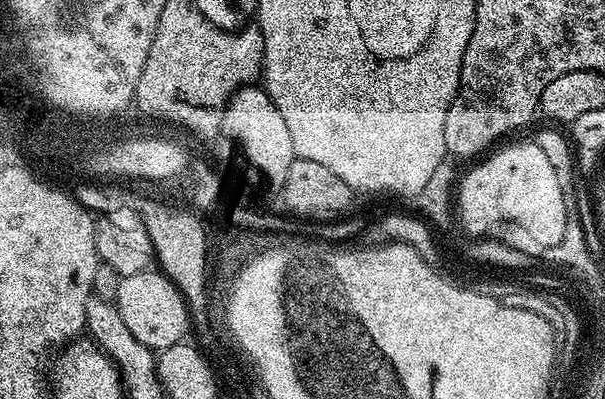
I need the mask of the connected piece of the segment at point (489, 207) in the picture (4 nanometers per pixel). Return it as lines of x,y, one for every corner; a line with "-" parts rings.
533,141
514,143
495,155
489,155
478,161
483,163
465,172
468,189
457,188
457,192
462,195
462,205
457,209
462,215
467,215
472,230
480,231
504,217
515,217
518,223
528,225
526,238
539,249
559,245
564,238
568,200
561,192
548,157
544,157

